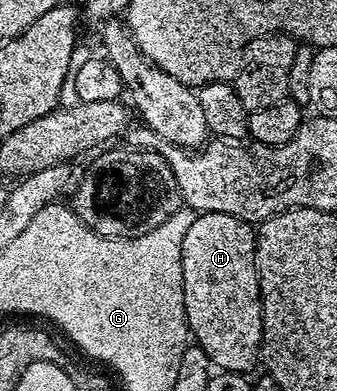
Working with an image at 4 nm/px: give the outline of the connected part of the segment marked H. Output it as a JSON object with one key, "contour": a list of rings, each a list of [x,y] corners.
{"contour":[[[200,213],[196,216],[193,227],[185,231],[185,243],[181,243],[181,271],[183,272],[183,302],[185,303],[185,315],[187,327],[194,344],[202,349],[208,362],[212,366],[228,373],[243,373],[254,363],[255,357],[260,356],[263,343],[263,302],[259,299],[259,272],[255,269],[255,239],[257,233],[248,222],[237,219],[233,215],[224,213]]]}

